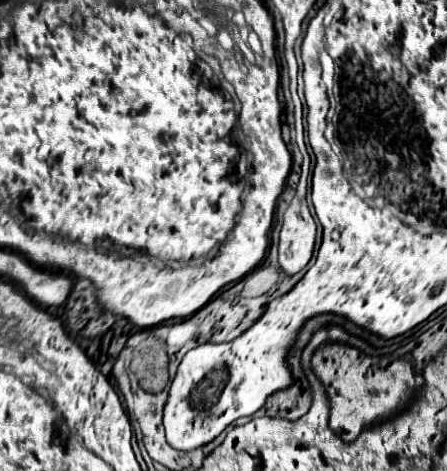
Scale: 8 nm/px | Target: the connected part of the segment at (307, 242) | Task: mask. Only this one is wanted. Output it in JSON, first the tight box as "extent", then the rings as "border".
{"extent":[278,154,316,274],"border":[[[308,154],[304,158],[306,158],[304,172],[300,176],[296,194],[284,212],[284,224],[280,232],[278,262],[286,274],[296,274],[308,264],[308,260],[312,258],[314,238],[316,238],[316,222],[310,216],[306,202],[306,176],[308,176],[306,168],[310,164],[310,158]]]}

